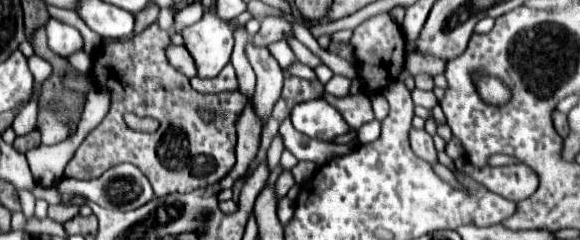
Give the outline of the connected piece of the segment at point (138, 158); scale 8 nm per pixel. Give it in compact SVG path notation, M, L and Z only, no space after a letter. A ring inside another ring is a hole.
M151 25L131 41L111 43L101 49L101 53L97 55L95 65L93 65L93 75L97 79L97 85L103 85L105 89L109 89L113 93L111 109L105 115L105 119L85 137L85 141L75 151L73 159L67 163L67 167L65 167L67 177L73 177L73 179L101 177L107 169L111 169L119 163L133 163L149 179L155 195L165 197L171 193L191 193L199 187L215 185L233 169L235 141L237 141L235 123L247 105L247 97L243 97L243 93L239 93L239 89L225 93L225 99L223 99L223 95L203 97L189 85L189 79L183 73L179 73L177 69L173 69L169 65L169 61L165 57L167 45L169 45L169 31L161 31L157 25ZM199 109L207 109L209 113L213 113L213 119L203 121L199 115ZM125 113L135 113L139 117L153 117L161 125L153 133L133 131L125 125L125 119L123 119Z

